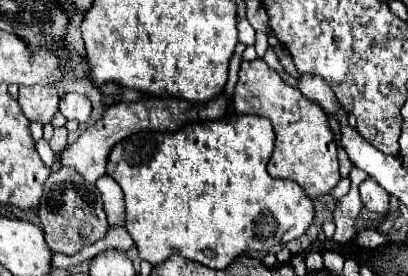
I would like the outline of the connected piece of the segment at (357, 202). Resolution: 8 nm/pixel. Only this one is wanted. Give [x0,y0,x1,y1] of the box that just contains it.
[333,167,369,244]

